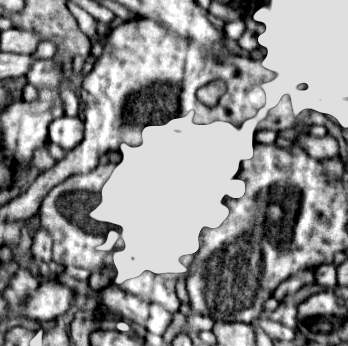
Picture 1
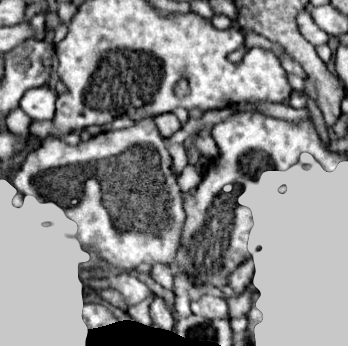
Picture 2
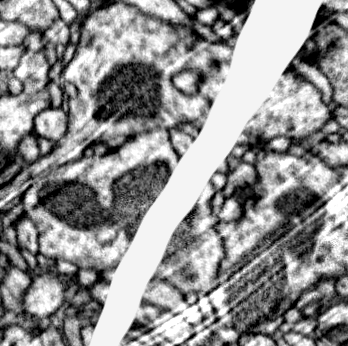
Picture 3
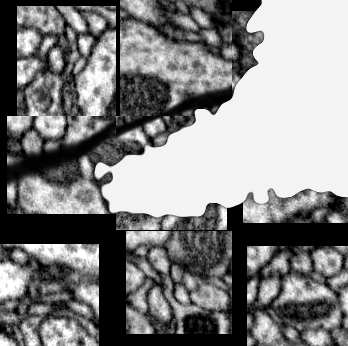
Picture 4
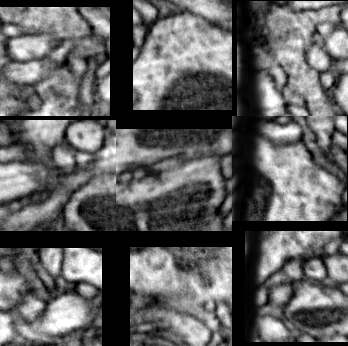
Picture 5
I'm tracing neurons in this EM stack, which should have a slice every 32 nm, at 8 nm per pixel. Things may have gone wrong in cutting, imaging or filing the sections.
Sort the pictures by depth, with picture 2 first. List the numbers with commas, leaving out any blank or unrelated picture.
2, 4, 5, 3, 1

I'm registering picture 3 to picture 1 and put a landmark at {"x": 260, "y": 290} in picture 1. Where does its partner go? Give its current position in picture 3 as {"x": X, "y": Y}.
{"x": 282, "y": 302}

